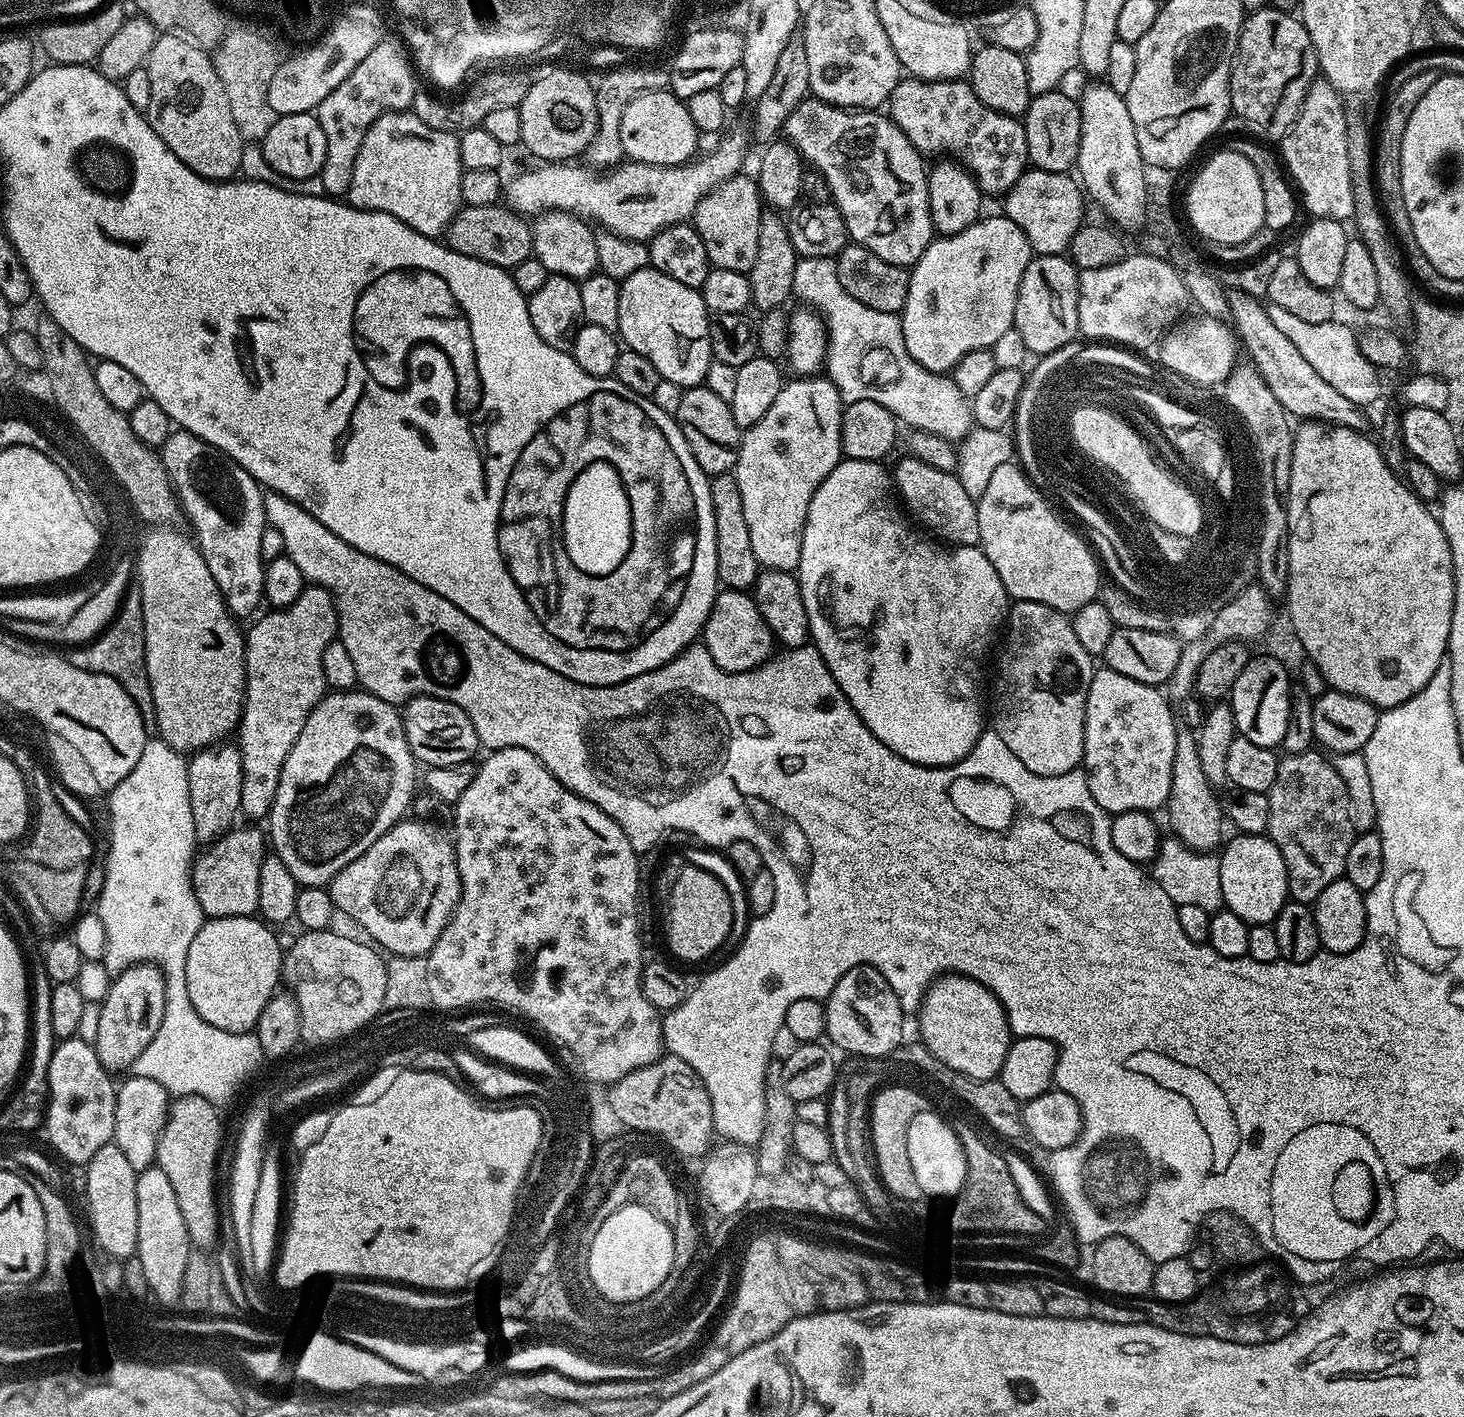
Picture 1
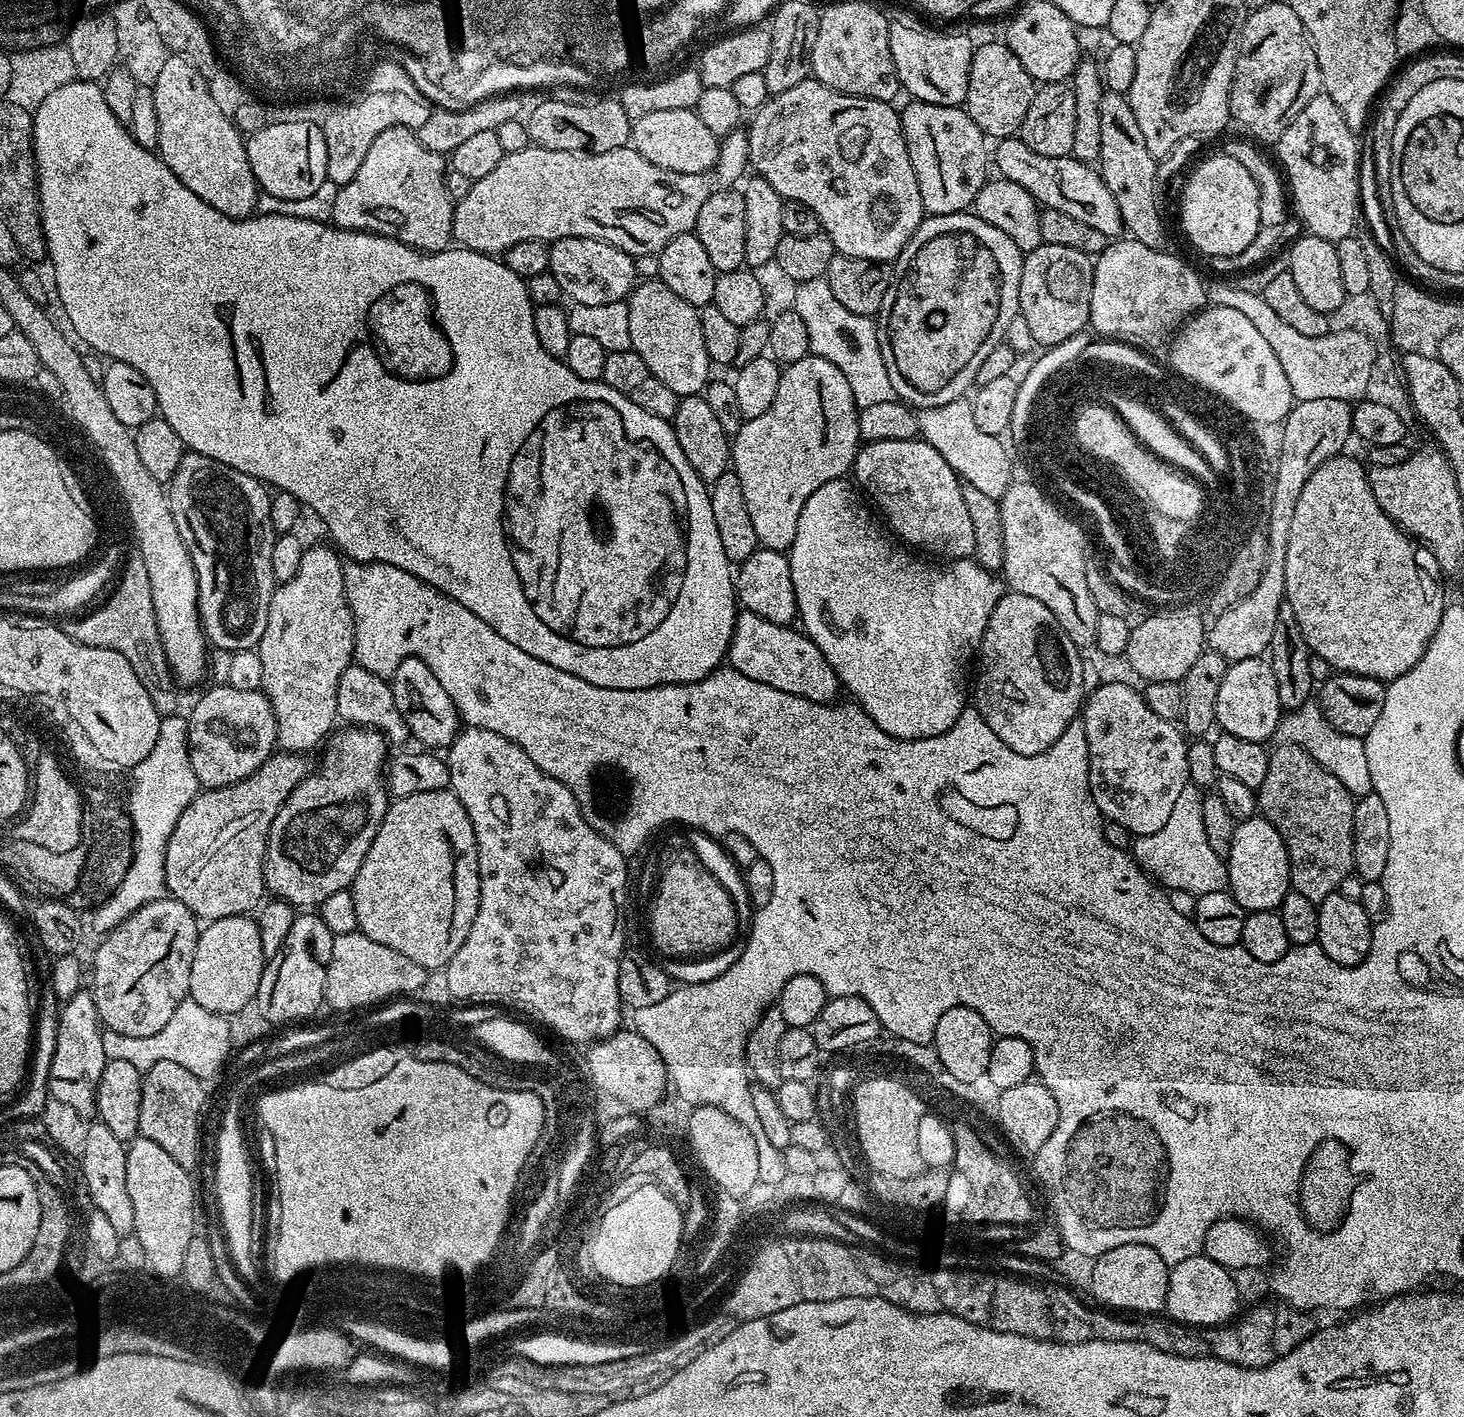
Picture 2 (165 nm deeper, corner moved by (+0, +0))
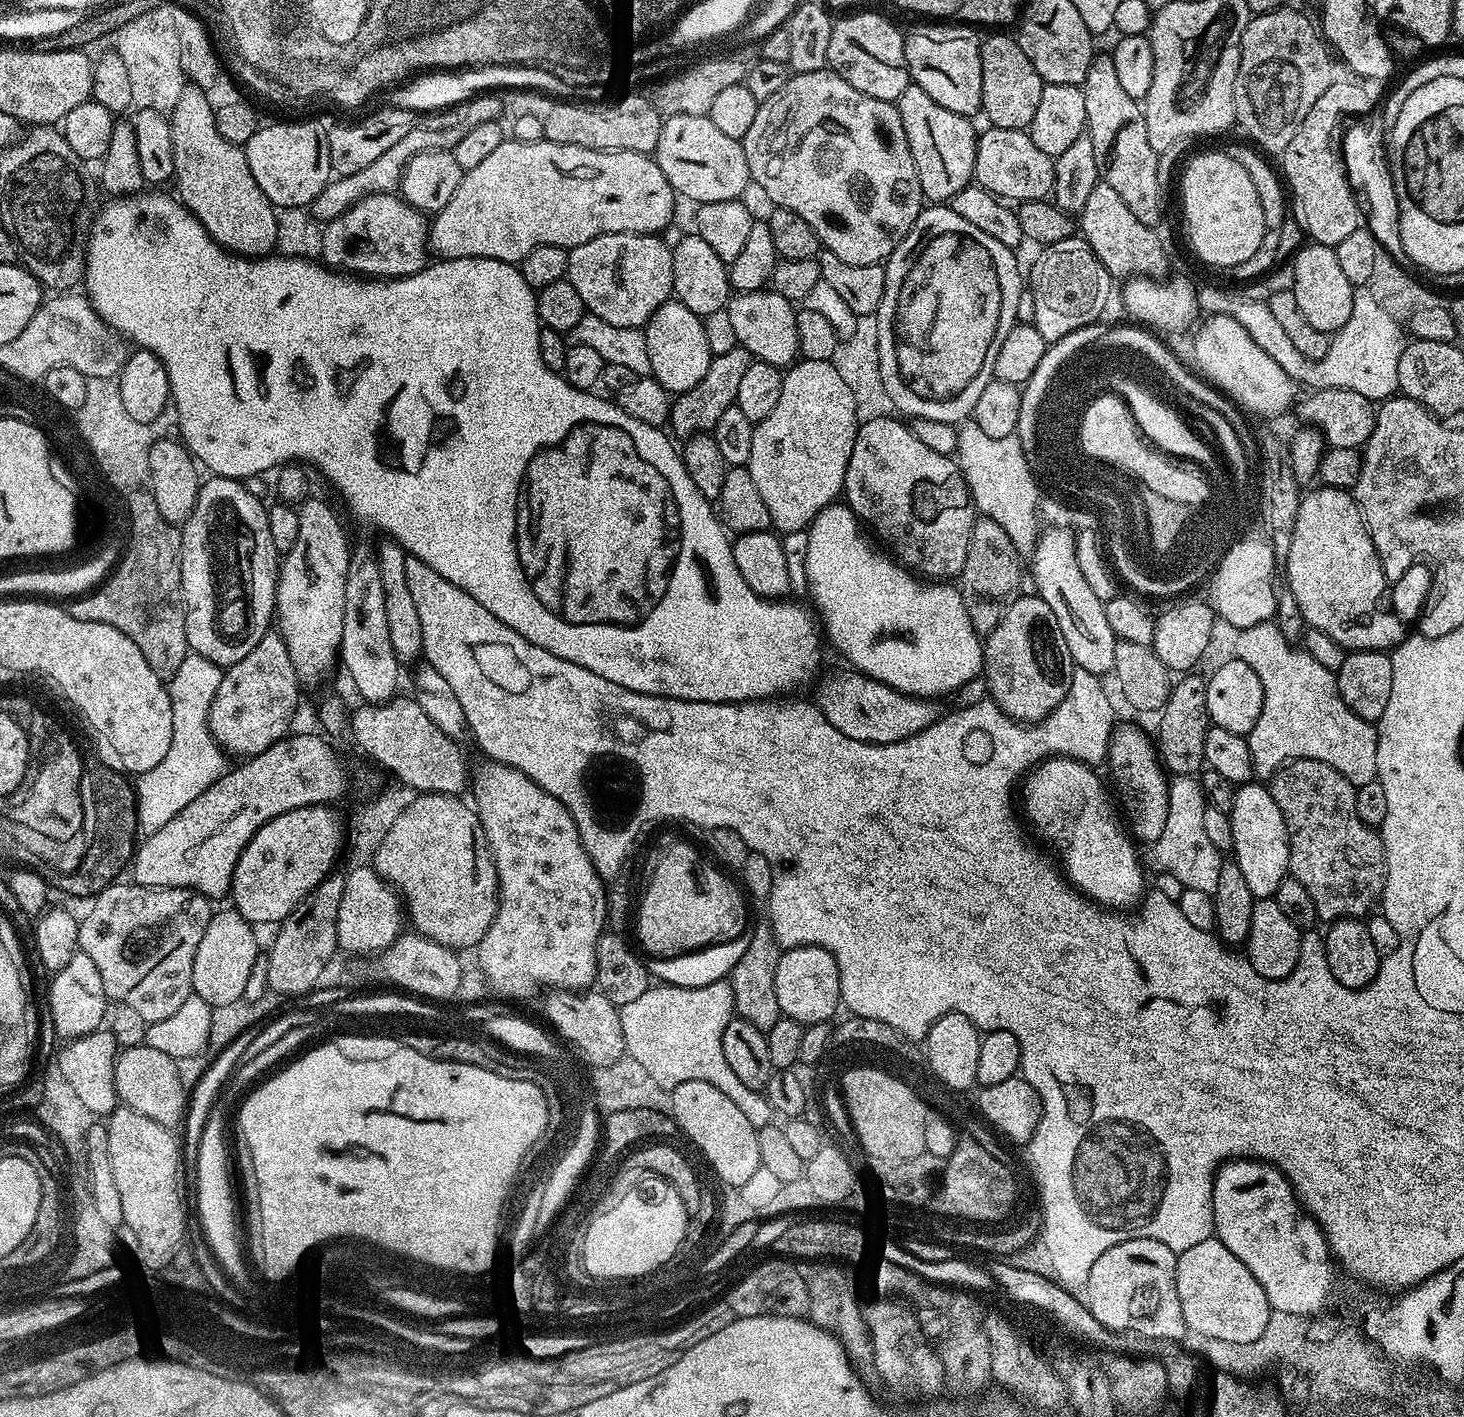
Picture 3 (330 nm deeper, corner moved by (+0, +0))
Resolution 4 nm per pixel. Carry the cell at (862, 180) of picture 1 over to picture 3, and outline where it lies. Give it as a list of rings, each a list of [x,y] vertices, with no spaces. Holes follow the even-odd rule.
[[[831,70],[818,72],[798,72],[789,75],[786,86],[778,90],[771,98],[759,101],[760,109],[754,114],[754,122],[750,130],[746,130],[744,153],[748,163],[748,174],[753,185],[756,184],[769,196],[777,208],[794,210],[794,214],[802,214],[810,226],[814,226],[814,234],[818,234],[821,245],[827,251],[838,254],[842,262],[850,262],[854,266],[866,266],[887,261],[888,255],[904,241],[904,235],[914,226],[921,208],[925,207],[924,191],[918,182],[918,170],[914,166],[914,158],[910,154],[910,142],[906,138],[906,130],[902,126],[902,118],[898,114],[895,103],[890,100],[870,98],[870,94],[862,94],[862,90],[854,90],[846,78],[842,78]]]

